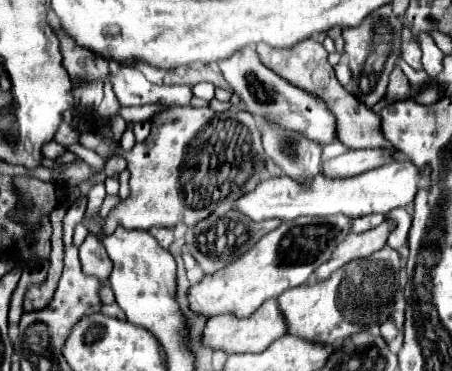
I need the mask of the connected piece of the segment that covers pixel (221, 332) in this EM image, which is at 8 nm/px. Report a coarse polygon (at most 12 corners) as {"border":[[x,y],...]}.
{"border":[[278,301],[250,317],[210,317],[204,341],[216,351],[260,353],[288,333]]}

